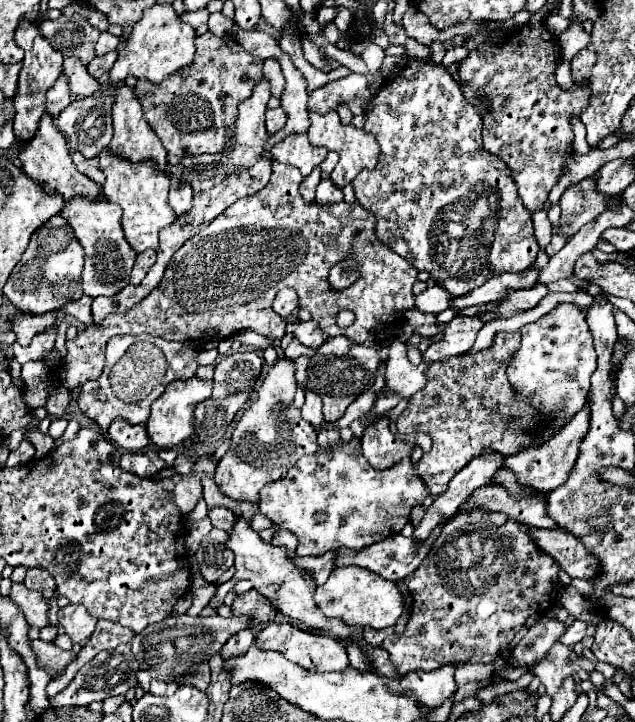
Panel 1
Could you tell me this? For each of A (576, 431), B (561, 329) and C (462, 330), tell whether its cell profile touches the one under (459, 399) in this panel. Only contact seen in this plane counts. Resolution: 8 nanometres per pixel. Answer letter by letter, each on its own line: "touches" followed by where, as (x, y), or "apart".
A: touches (529, 447)
B: touches (507, 367)
C: touches (448, 356)

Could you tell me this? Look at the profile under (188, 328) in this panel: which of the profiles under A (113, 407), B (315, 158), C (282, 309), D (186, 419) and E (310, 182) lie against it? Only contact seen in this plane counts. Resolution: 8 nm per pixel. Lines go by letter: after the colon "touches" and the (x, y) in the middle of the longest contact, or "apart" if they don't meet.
A: touches (132, 334)
B: touches (288, 164)
C: touches (275, 297)
D: apart
E: touches (301, 194)

